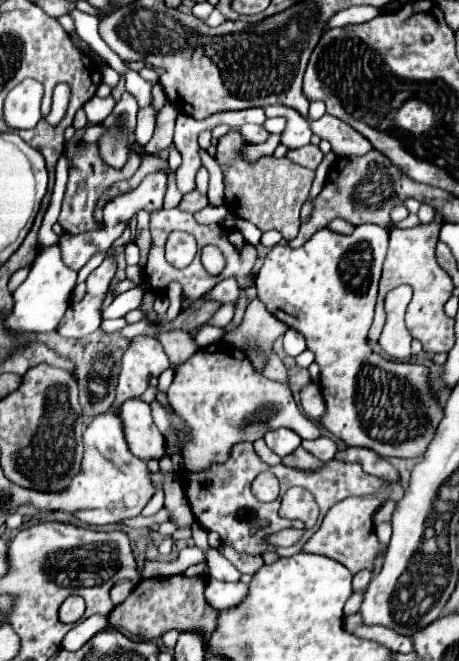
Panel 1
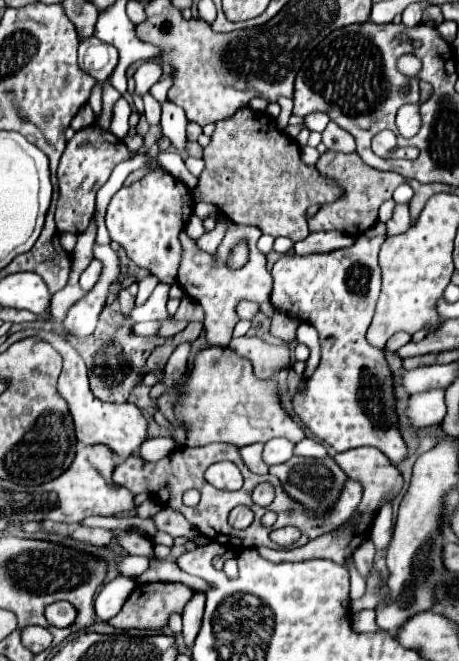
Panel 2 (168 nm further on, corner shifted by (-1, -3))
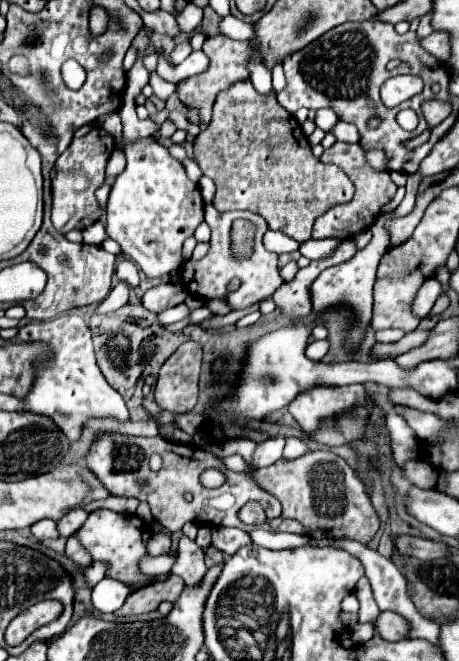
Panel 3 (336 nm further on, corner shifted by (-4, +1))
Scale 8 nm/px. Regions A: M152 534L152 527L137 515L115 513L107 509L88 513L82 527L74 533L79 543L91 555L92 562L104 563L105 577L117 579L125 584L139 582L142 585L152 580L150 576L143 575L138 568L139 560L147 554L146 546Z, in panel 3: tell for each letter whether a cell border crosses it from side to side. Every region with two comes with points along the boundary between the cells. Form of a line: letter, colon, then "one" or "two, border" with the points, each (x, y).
A: one

